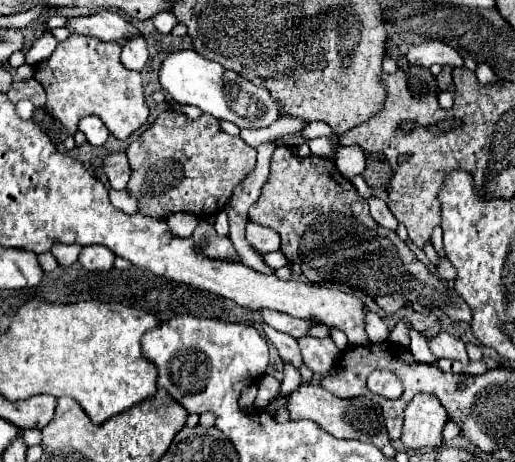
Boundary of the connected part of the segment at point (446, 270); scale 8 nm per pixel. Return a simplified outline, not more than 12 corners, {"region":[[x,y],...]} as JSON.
{"region":[[441,259],[437,275],[445,281],[455,279],[455,267]]}

